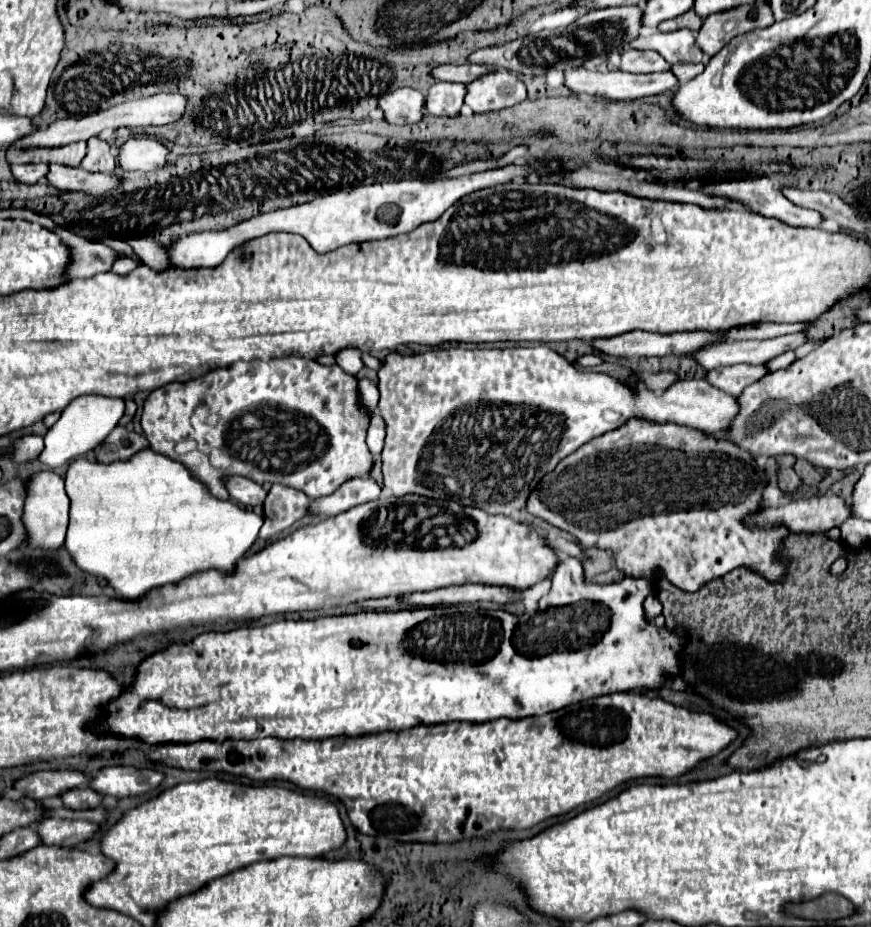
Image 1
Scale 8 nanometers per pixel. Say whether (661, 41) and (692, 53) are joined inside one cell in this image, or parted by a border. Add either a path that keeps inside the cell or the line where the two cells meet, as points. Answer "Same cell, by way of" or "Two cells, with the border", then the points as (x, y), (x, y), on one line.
Same cell, by way of (683, 44), (690, 55)

